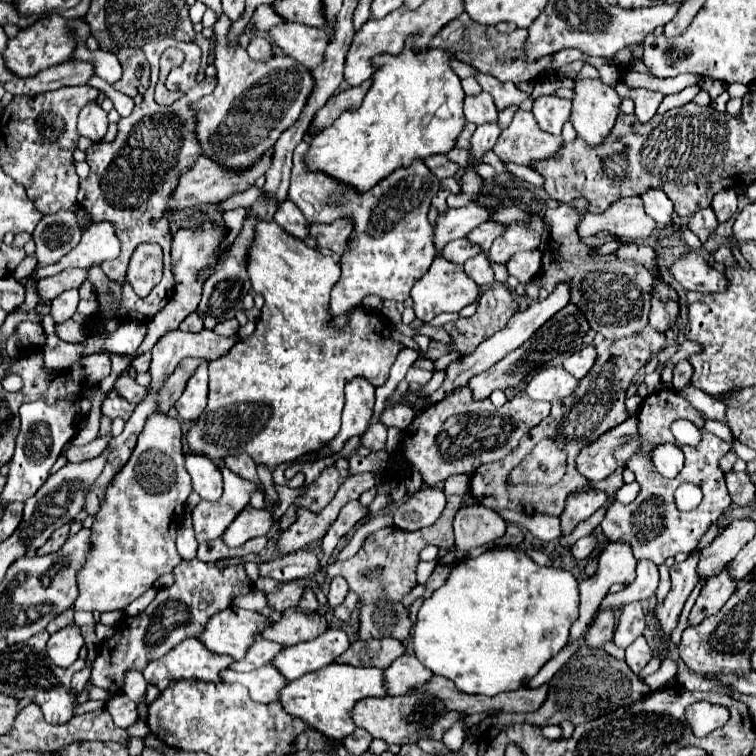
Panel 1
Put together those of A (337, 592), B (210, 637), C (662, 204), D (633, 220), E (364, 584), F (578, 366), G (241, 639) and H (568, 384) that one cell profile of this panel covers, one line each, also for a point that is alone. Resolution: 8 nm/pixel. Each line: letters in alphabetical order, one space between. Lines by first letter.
A
B G
C
D
E
F
H

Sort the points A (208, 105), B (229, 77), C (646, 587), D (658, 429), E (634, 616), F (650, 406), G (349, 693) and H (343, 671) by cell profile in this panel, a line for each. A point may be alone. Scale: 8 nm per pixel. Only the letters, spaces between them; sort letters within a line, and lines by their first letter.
A B
C
D F
E
G H

